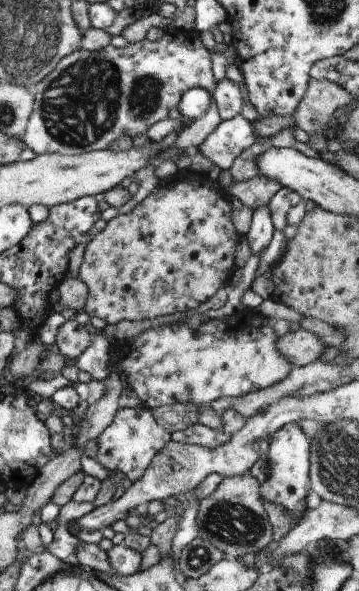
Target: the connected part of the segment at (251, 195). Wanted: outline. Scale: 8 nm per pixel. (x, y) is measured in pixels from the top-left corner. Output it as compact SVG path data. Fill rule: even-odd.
M231 169L221 171L219 179L227 192L238 198L252 210L261 209L269 204L272 197L282 188L283 184L276 179L260 173L249 181L237 181Z

